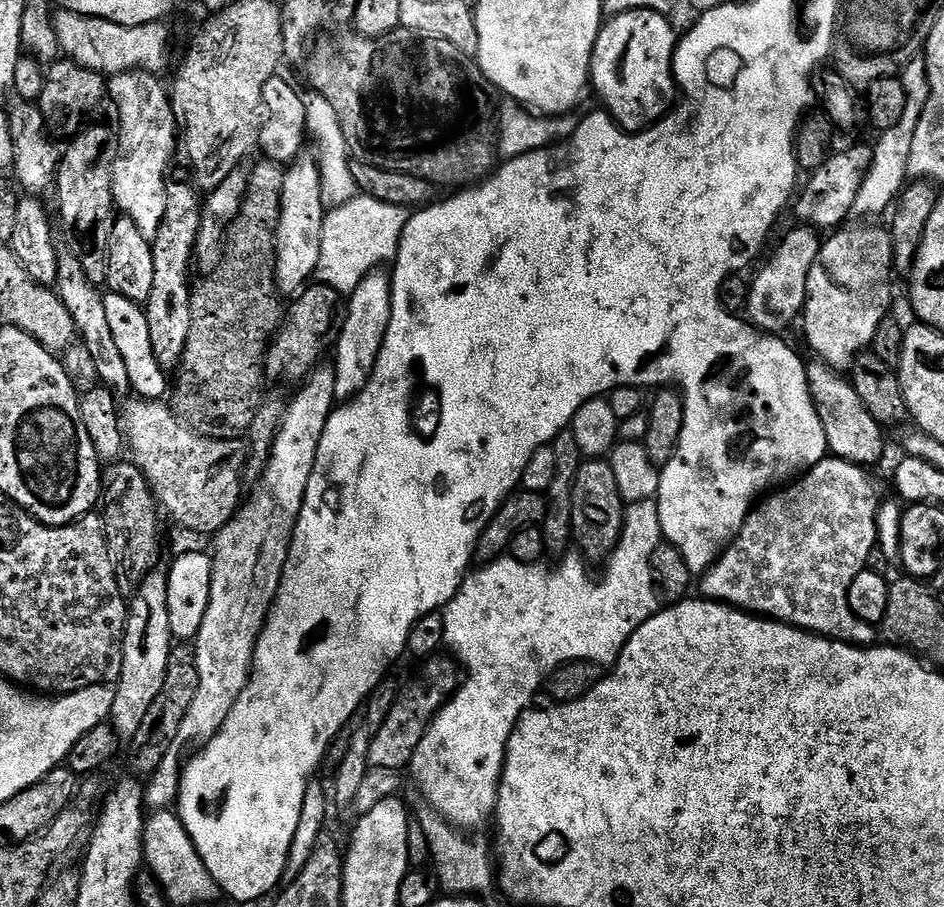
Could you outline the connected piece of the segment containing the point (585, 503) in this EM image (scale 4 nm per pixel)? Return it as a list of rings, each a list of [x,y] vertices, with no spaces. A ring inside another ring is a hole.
[[[604,458],[585,459],[572,484],[572,536],[574,544],[581,548],[577,549],[589,561],[604,562],[612,555],[624,529],[625,511],[626,505],[620,497],[611,463]]]

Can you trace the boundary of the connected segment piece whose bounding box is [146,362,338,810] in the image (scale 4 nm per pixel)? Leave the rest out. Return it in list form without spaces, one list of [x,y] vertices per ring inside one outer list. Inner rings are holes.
[[[321,363],[308,373],[297,387],[301,388],[296,397],[287,401],[272,452],[268,455],[268,465],[255,481],[252,497],[249,500],[247,497],[237,508],[232,521],[215,533],[213,540],[216,541],[210,547],[210,602],[194,641],[198,688],[194,690],[194,702],[190,702],[186,718],[182,718],[182,726],[178,726],[176,740],[166,758],[162,758],[155,772],[151,773],[149,780],[152,781],[147,781],[146,804],[149,809],[168,810],[177,803],[184,751],[208,743],[248,683],[256,639],[260,637],[264,620],[276,601],[276,591],[280,589],[294,526],[306,498],[306,482],[310,482],[310,470],[314,470],[318,442],[322,442],[322,430],[326,430],[326,422],[338,404],[335,381],[336,370],[331,363]]]

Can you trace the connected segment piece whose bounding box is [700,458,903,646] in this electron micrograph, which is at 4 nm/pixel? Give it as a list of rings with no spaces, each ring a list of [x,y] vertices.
[[[825,458],[795,482],[773,491],[746,518],[732,545],[703,573],[701,580],[704,581],[700,584],[704,591],[701,592],[703,599],[730,604],[741,612],[779,620],[782,624],[793,624],[803,632],[814,632],[818,636],[827,636],[830,640],[841,640],[843,644],[875,645],[878,640],[877,629],[862,622],[862,618],[858,618],[854,610],[850,610],[848,591],[850,582],[854,582],[856,575],[867,569],[870,554],[877,546],[890,562],[899,559],[903,509],[897,501],[886,502],[880,508],[880,496],[876,493],[871,478],[864,472],[867,471],[861,465]]]

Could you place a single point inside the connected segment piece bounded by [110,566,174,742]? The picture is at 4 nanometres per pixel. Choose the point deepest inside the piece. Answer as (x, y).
(148, 641)

